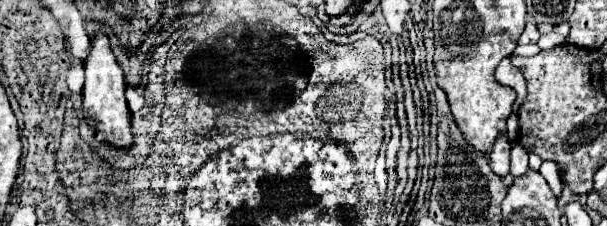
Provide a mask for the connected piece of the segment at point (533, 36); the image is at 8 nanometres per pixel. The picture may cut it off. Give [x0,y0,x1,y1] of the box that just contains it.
[519,20,539,44]

